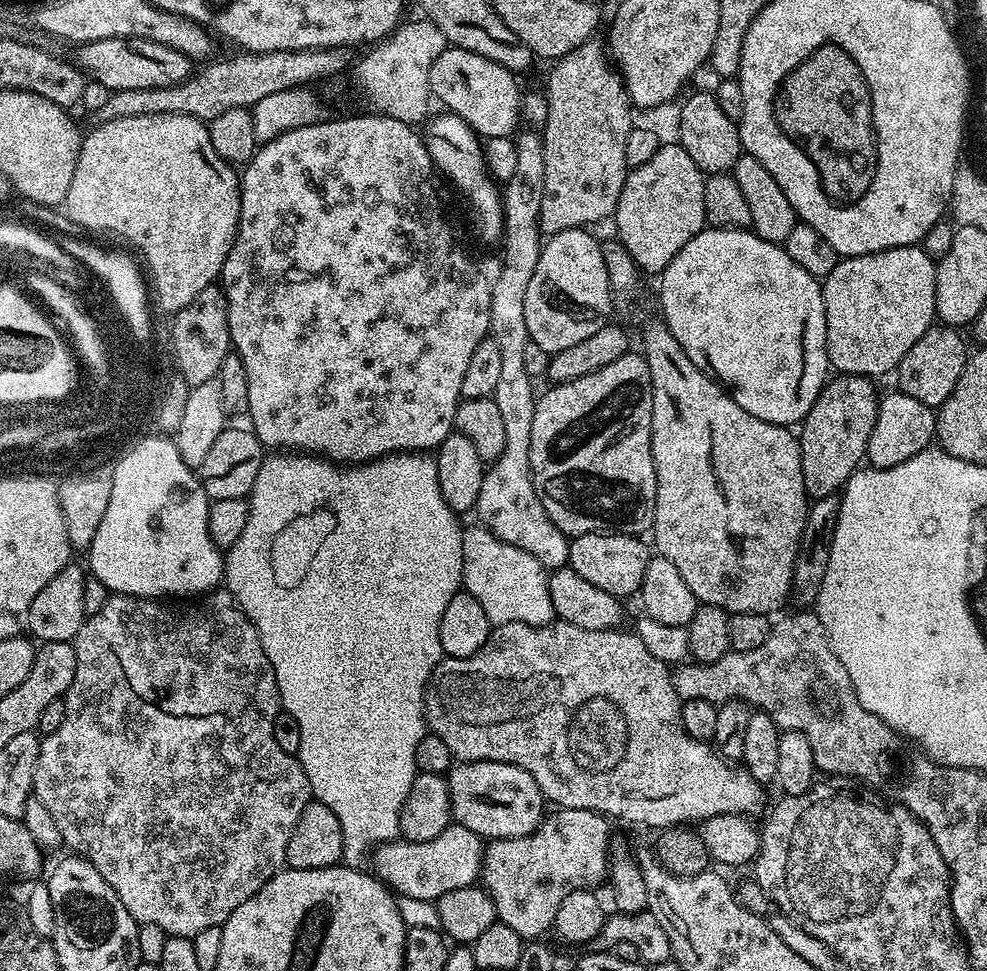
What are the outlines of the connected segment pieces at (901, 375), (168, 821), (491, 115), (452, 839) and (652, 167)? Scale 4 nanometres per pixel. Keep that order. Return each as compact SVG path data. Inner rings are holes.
M952 326L930 327L926 334L922 334L922 338L918 338L918 342L914 342L914 346L910 346L910 350L906 350L906 358L902 358L894 373L894 379L900 383L897 384L899 391L910 394L910 398L918 398L918 402L933 410L939 409L940 405L946 402L946 398L954 394L954 386L958 386L958 378L962 378L962 370L970 355L970 348L964 345L963 338L956 332L959 331Z
M213 591L208 599L212 600L206 601L204 608L199 608L196 602L189 603L192 604L189 608L183 608L180 602L168 603L159 599L145 600L142 596L112 594L98 614L85 619L74 641L78 670L74 670L74 682L63 699L65 720L58 730L41 739L34 789L35 799L40 800L50 814L54 814L54 822L58 822L58 830L62 830L64 844L72 847L69 849L73 853L91 862L98 874L110 882L114 894L122 898L122 906L130 910L137 925L162 926L169 936L189 938L197 936L202 930L221 927L230 914L242 906L242 902L256 896L258 890L262 890L262 886L266 886L266 882L270 882L270 878L274 878L285 867L284 859L288 843L292 841L294 826L298 826L306 806L313 799L312 787L299 759L286 754L286 750L282 750L274 738L274 718L282 710L280 691L274 666L270 666L270 658L266 658L258 630L228 591ZM222 710L224 718L214 718L214 714ZM202 714L210 714L212 718L188 718Z
M451 46L438 54L434 66L430 66L432 96L440 99L451 115L465 120L481 138L502 138L517 131L521 123L522 88L516 85L516 80L517 77L498 62Z
M458 823L448 824L446 830L438 838L430 842L409 842L403 838L397 838L379 844L374 850L374 864L376 860L375 875L383 880L395 893L400 896L409 896L419 900L437 901L442 894L452 890L471 887L483 873L483 839Z
M678 142L665 143L646 162L646 166L631 169L622 186L618 206L614 213L615 235L624 244L630 258L637 264L641 273L659 274L694 238L703 232L706 223L703 208L703 188L706 176L700 167L686 154Z

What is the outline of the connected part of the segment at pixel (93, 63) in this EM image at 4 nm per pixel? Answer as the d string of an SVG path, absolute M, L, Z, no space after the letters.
M115 36L114 38L102 38L89 44L79 45L80 60L78 67L88 80L97 80L106 86L109 92L118 90L150 90L151 88L162 88L174 86L187 80L193 75L194 64L188 57L178 50L170 50L170 46L162 46L153 40L143 40L137 36Z

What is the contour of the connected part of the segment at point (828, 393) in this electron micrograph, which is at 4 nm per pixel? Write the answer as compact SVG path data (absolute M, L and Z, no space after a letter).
M840 374L835 378L825 383L798 428L802 482L812 500L836 496L853 472L861 467L880 409L881 397L876 396L876 388L872 385L875 383L869 377Z

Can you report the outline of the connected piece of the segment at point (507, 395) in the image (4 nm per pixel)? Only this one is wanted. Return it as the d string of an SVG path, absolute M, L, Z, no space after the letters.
M524 130L515 137L518 150L518 162L514 169L514 178L510 178L502 188L502 211L504 214L504 265L500 268L492 284L490 302L491 331L502 350L502 371L498 377L498 386L494 399L502 414L502 423L506 425L506 446L502 454L485 471L482 478L480 501L474 512L480 515L479 523L495 534L502 542L532 554L548 570L565 567L568 562L569 537L546 514L542 502L536 493L532 481L532 467L528 451L530 450L530 426L534 422L537 393L532 393L533 377L526 374L525 351L529 344L526 330L526 286L534 278L534 266L538 266L542 233L540 230L540 207L546 178L544 161L544 137L539 131Z

